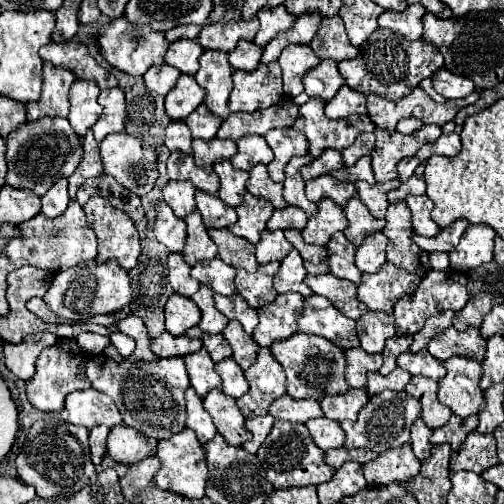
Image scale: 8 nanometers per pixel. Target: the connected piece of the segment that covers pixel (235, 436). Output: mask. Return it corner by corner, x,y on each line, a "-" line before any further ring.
213,389
205,399
203,399
205,409
213,417
213,423
219,431
219,435
225,437
227,443
231,445
241,445
251,439
251,433
245,427
245,417
235,405
235,399
223,395
223,391

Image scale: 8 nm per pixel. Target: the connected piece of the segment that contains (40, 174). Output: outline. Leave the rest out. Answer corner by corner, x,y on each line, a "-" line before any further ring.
43,117
35,123
27,123
13,131
7,139
7,185
17,189
31,189
37,195
43,195
51,183
59,181
61,177
69,177
77,163
83,159
83,147
79,137
71,129
67,119
61,117

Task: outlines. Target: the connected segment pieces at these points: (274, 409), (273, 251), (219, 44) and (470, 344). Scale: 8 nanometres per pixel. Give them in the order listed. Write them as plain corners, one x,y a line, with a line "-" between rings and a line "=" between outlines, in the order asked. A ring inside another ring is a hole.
283,395
283,397
275,399
269,407
269,413
275,419
297,421
297,423
305,423
309,419
323,417
319,401
315,401
315,399
291,399
289,395
=
265,229
263,235
261,235
261,241
257,243
257,263
265,265
273,259
281,261
283,257
287,257
287,253
291,249
293,249
293,245
285,239
281,229
277,229
277,231
=
235,21
235,23
215,23
215,25
205,25
197,37
197,43
203,49
217,49
217,51
233,51
241,39
253,41
255,33
259,29
259,21
=
447,327
441,331
429,345
427,351
439,361
447,361
455,355
465,355
467,359
475,359
483,363
487,341
479,335
477,327
469,327
467,331
457,331
455,327

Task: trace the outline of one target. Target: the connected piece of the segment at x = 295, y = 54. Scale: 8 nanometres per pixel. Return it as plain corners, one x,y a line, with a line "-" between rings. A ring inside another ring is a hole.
287,45
279,57
279,65
283,69
283,91
291,97
303,93
301,77
315,65
319,65
319,57
311,51
309,45

